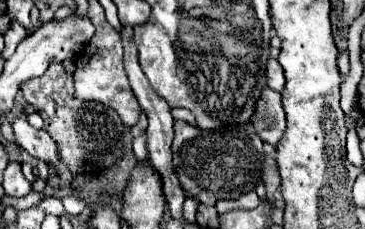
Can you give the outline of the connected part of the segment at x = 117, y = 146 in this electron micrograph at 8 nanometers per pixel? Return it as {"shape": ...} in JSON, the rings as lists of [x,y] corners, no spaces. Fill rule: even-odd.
{"shape":[[[53,62],[43,76],[23,82],[21,92],[27,104],[35,106],[45,120],[45,132],[57,142],[61,160],[73,174],[89,174],[91,178],[97,178],[105,170],[119,166],[125,156],[125,142],[131,138],[129,126],[119,122],[119,114],[105,108],[101,102],[81,102],[75,98],[73,76],[65,72],[61,62]]]}

